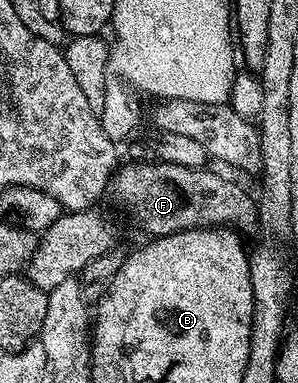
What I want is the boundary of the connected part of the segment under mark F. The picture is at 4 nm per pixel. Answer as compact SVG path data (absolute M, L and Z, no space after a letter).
M157 160L127 161L115 169L109 193L130 214L138 214L150 236L175 234L181 230L229 228L235 232L254 230L258 224L258 208L252 194L238 182L217 174L211 168L193 170L180 164Z

